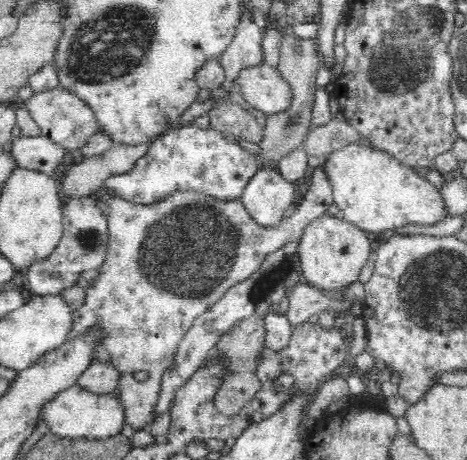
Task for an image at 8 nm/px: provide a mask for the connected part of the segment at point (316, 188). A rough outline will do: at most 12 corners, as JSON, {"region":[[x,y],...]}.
{"region":[[330,155],[292,215],[175,194],[109,206],[75,309],[104,323],[126,422],[148,431],[187,329],[333,203]]}

